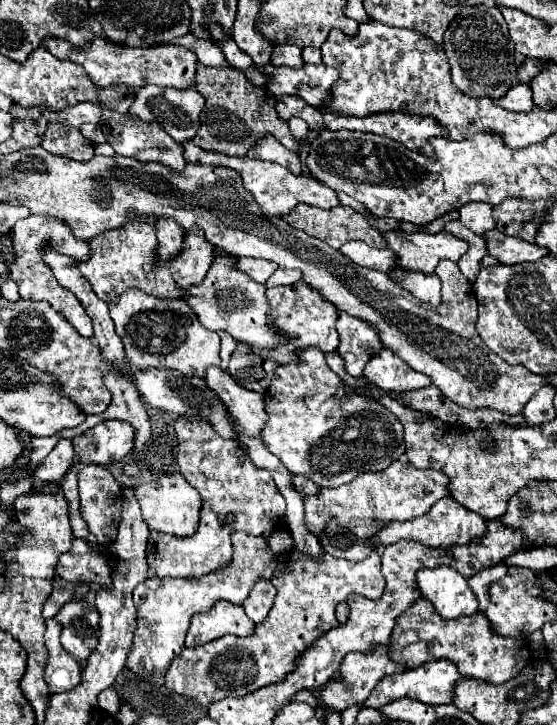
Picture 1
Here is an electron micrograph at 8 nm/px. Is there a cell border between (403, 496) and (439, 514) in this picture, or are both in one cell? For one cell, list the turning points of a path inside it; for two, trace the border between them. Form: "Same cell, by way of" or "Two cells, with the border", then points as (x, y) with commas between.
Two cells, with the border (380, 546), (377, 532), (383, 522), (393, 520), (404, 522), (417, 519), (429, 512), (433, 504), (436, 504), (441, 498), (450, 495)

